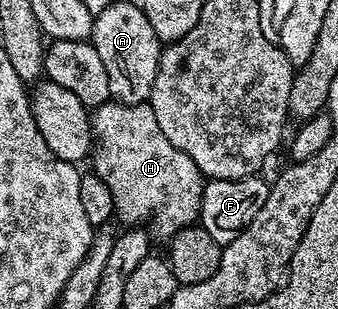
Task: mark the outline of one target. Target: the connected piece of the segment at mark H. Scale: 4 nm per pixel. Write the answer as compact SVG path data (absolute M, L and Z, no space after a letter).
M108 102L90 113L91 135L93 137L93 161L95 160L94 175L109 186L109 194L113 194L115 216L123 226L143 226L146 220L151 220L150 231L163 239L170 241L180 230L194 225L199 218L201 202L203 201L203 185L205 177L203 171L165 134L161 134L161 126L157 124L157 114L153 114L150 103L120 104Z

